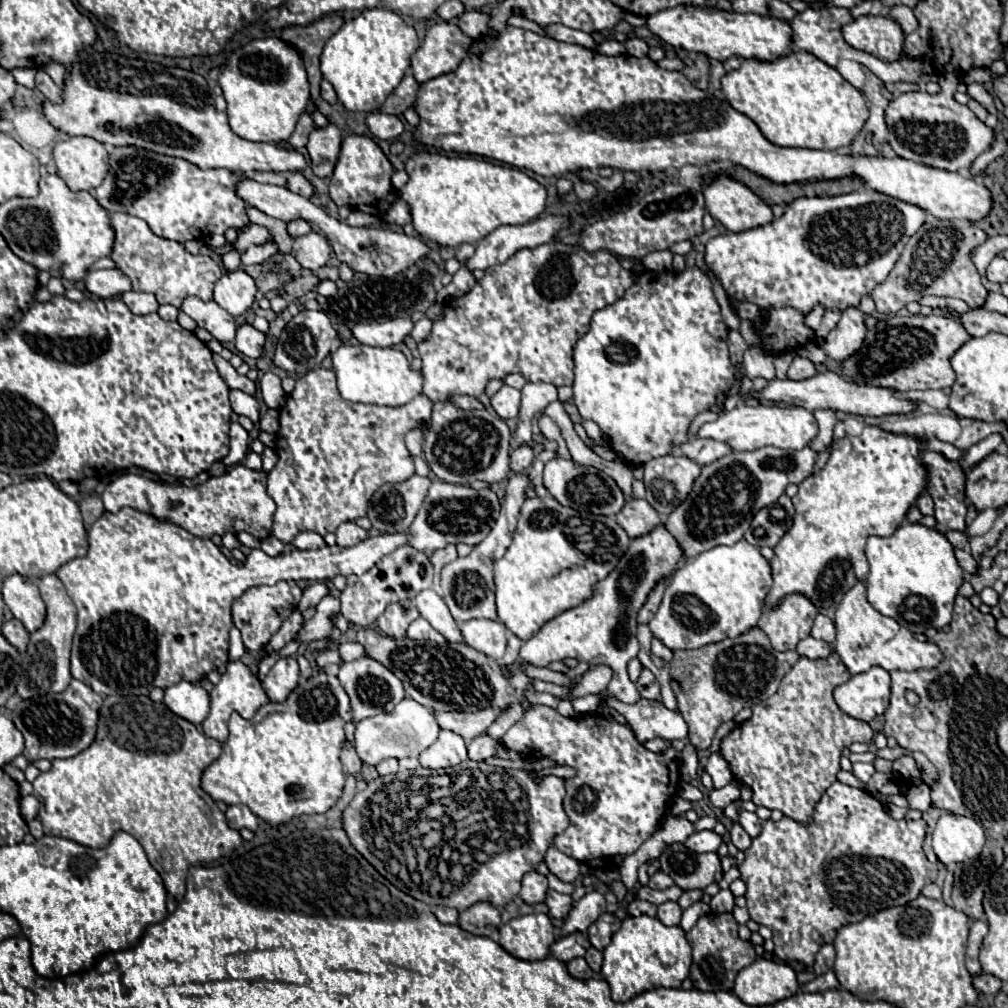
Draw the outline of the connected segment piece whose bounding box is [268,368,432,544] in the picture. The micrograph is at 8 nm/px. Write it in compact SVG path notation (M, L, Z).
M316 368L296 380L294 392L278 412L280 430L274 448L278 462L268 472L268 494L278 506L272 534L288 544L298 532L312 530L326 536L342 522L366 516L368 502L380 486L408 480L414 462L404 438L428 420L432 402L420 394L400 408L350 404L338 394L336 374Z

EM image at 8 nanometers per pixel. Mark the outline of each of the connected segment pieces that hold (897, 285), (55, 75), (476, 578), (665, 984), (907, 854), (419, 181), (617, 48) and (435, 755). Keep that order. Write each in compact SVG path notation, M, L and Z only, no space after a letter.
M930 218L910 238L888 278L872 292L876 310L880 314L896 314L908 302L920 300L922 296L952 296L964 300L970 308L980 308L988 296L988 290L984 288L980 274L968 254L986 238L986 232L974 228L970 222L964 222L962 228L956 228L948 220Z
M48 62L46 66L40 66L40 70L44 70L44 72L46 72L58 86L62 86L66 70L64 70L64 66L62 66L60 62Z
M514 474L508 478L506 494L500 500L500 516L492 528L492 532L466 556L466 558L456 558L450 564L446 564L440 570L440 584L438 584L438 594L444 598L448 604L452 616L456 622L466 622L472 618L488 618L496 620L496 604L494 604L494 580L492 580L492 562L502 558L506 548L510 546L510 538L516 530L518 522L518 510L522 508L522 502L526 500L526 490L530 488L530 476L528 474Z
M628 916L604 950L602 978L610 984L612 1000L628 1002L652 988L680 988L690 970L690 944L680 926L664 926L658 918Z
M834 782L816 806L810 826L802 826L790 818L782 818L780 822L768 820L760 836L744 852L746 858L738 870L746 884L744 896L750 918L772 930L774 954L782 962L798 960L812 966L818 950L824 944L832 944L842 926L860 922L892 906L906 906L928 882L936 882L938 866L928 862L922 852L926 828L924 820L894 820L870 792Z
M420 150L404 164L408 182L400 188L410 206L414 230L442 246L474 244L502 224L526 224L538 218L546 204L546 188L518 168L494 166L486 160L444 156Z
M608 40L608 42L600 44L598 52L604 56L618 56L618 54L626 54L626 46L618 40Z
M440 730L438 740L420 754L420 764L424 768L440 770L440 768L456 766L466 758L468 758L468 754L466 754L464 738L450 730Z

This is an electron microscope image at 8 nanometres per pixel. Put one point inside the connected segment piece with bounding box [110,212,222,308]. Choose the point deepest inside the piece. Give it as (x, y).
(164, 267)

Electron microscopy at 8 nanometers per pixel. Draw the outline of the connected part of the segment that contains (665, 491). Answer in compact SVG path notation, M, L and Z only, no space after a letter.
M660 456L644 464L646 500L654 510L668 516L690 494L700 466L686 456Z

